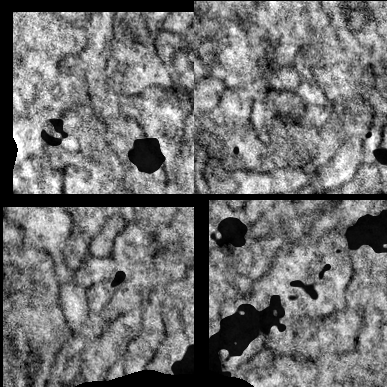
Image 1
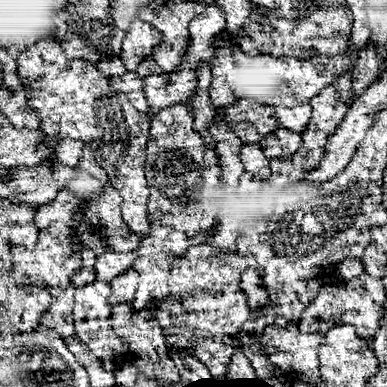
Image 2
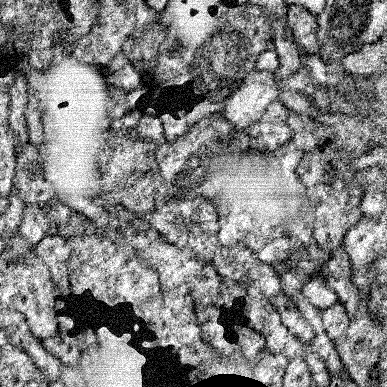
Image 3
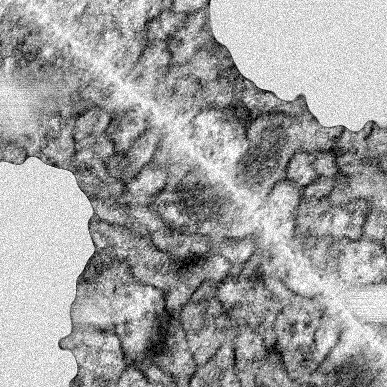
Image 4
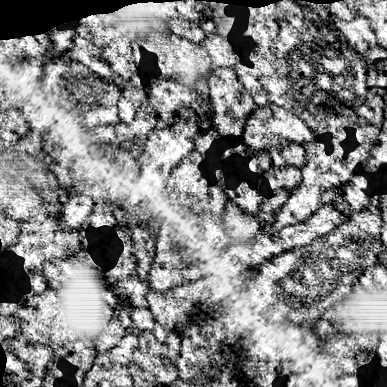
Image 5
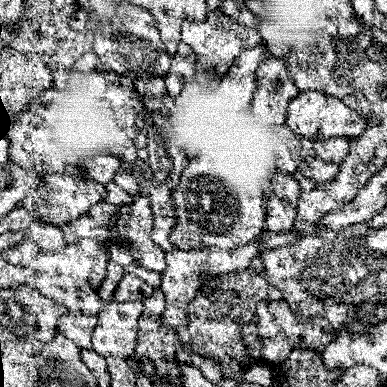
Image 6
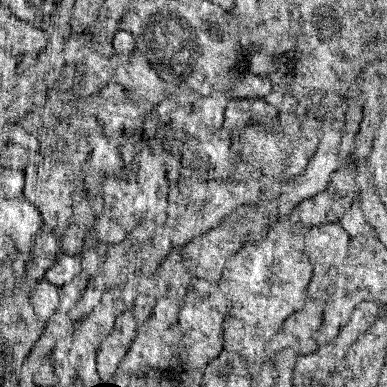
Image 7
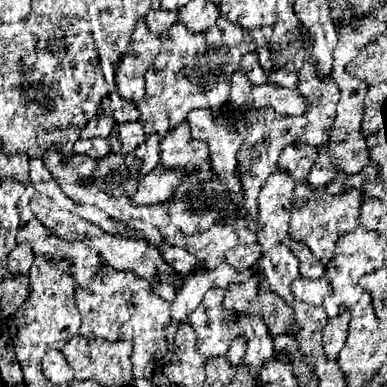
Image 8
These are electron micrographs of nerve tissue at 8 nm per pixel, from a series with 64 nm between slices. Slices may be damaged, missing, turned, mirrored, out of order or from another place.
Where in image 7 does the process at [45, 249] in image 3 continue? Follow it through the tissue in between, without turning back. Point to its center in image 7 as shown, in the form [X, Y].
[329, 243]

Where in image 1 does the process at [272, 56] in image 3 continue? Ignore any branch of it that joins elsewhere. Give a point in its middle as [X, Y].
[168, 45]

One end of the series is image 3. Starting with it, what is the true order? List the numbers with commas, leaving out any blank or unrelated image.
3, 7, 1, 8, 4, 5, 6, 2

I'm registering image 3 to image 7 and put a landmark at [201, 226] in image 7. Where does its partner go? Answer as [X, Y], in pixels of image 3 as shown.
[183, 243]

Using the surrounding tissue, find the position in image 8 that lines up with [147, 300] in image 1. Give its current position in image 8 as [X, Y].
[264, 319]

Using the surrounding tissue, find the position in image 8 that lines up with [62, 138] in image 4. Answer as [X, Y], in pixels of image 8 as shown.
[63, 152]

